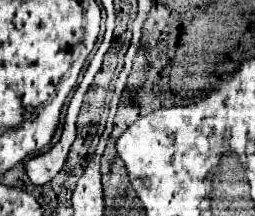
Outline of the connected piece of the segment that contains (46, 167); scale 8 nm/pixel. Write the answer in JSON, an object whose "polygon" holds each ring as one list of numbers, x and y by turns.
{"polygon":[[92,62,88,66,88,70,84,72,84,78,82,78,80,86,76,88,76,92,74,92,74,96,68,104,60,142,56,146,52,146,48,152,30,158,28,164,26,164,26,172,28,172,28,178,30,178,32,184,36,184,36,186,48,184,62,170,64,160,68,156,68,150,70,150,70,146,76,138,76,118,78,118,78,112,80,112,80,106,82,106,82,98,84,98,84,94,88,92,90,86,92,86]]}

